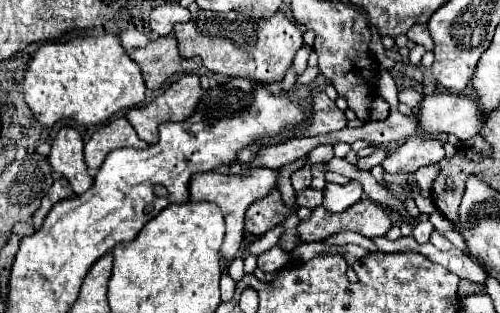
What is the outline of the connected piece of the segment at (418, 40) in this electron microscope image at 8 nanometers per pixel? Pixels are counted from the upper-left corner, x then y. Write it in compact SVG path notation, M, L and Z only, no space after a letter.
M425 24L414 25L406 35L409 40L412 40L416 44L423 45L426 51L433 51L434 43Z

